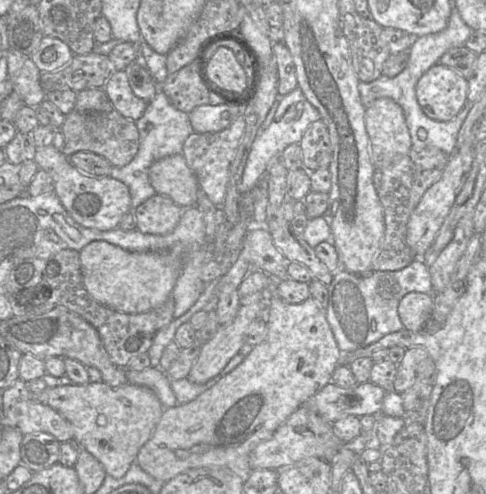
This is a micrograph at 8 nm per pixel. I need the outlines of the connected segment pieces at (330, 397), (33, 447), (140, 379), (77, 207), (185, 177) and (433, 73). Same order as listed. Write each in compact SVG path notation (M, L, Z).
M331 381L301 406L314 411L331 424L349 415L362 417L370 414L377 418L383 414L382 403L386 392L371 381L350 388L340 387Z
M46 432L23 435L20 446L21 463L39 472L58 463L60 442Z
M150 366L142 371L126 370L126 377L131 384L151 389L157 395L164 408L178 405L170 379L160 367Z
M53 145L36 148L34 161L48 172L55 182L55 193L71 217L80 225L101 231L119 228L123 216L131 211L129 188L111 176L88 176L78 170L61 150Z
M182 153L154 162L149 179L157 194L169 197L182 208L196 207L199 182Z
M437 63L422 75L415 91L423 113L432 120L446 122L454 119L467 103L468 80Z

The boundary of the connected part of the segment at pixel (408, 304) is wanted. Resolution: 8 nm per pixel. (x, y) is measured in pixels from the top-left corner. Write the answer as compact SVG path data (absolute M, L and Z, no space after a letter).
M421 292L406 294L398 307L399 317L409 331L419 332L425 329L433 311L433 295Z

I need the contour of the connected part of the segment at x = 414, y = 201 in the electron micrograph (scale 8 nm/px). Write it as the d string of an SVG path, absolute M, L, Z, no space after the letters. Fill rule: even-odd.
M427 147L420 151L410 149L396 163L375 170L373 179L384 208L385 235L372 261L373 272L398 271L407 267L416 259L406 243L407 224L425 192L440 179L449 158L450 156L435 147Z

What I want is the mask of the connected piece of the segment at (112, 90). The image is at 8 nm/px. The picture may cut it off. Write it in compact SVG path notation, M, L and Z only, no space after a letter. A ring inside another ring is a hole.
M125 70L114 71L103 89L114 109L123 117L137 121L143 116L148 103L133 93Z

